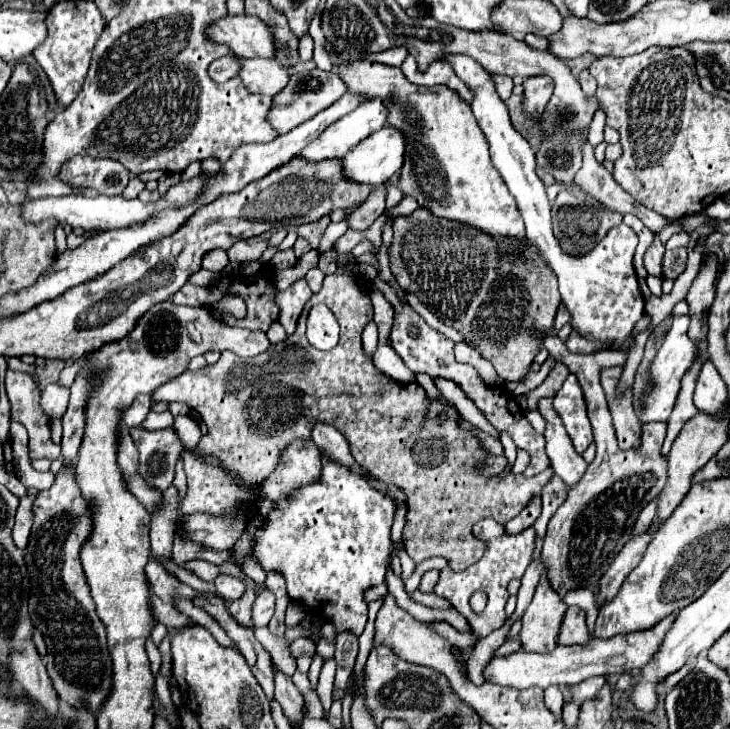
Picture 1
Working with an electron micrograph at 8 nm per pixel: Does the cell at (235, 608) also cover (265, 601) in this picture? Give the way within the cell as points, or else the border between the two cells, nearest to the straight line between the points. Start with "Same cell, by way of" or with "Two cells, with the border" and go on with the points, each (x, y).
Two cells, with the border (255, 629), (255, 624), (253, 622), (253, 606), (255, 600), (257, 599), (256, 595)

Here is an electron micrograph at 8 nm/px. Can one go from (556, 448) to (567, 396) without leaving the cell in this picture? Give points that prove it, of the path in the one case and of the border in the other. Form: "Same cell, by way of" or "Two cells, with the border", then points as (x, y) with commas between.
Two cells, with the border (553, 397), (555, 410), (559, 413), (575, 450), (582, 454)

